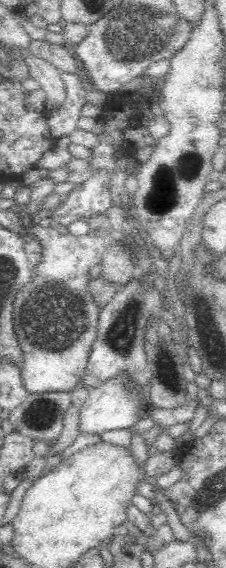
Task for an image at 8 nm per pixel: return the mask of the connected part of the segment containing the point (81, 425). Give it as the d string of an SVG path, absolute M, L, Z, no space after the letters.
M114 380L90 391L78 411L78 433L84 437L101 436L110 431L132 427L144 413L137 413L138 406L130 400L124 384Z

